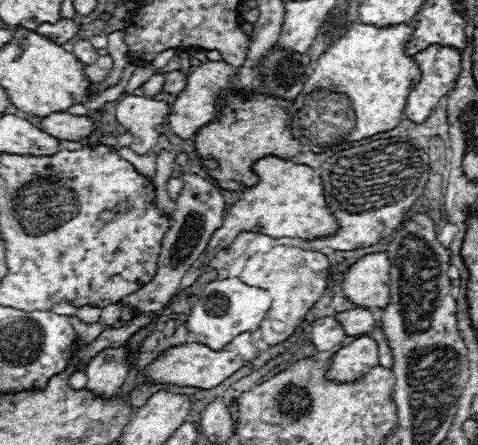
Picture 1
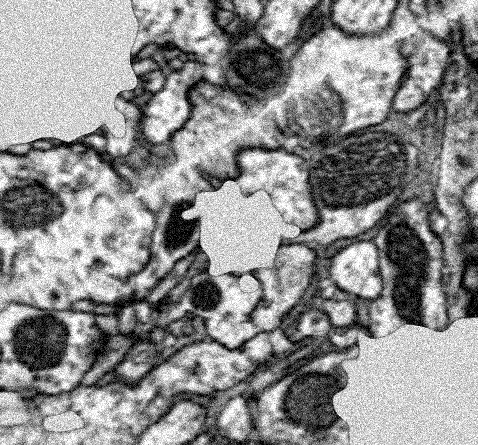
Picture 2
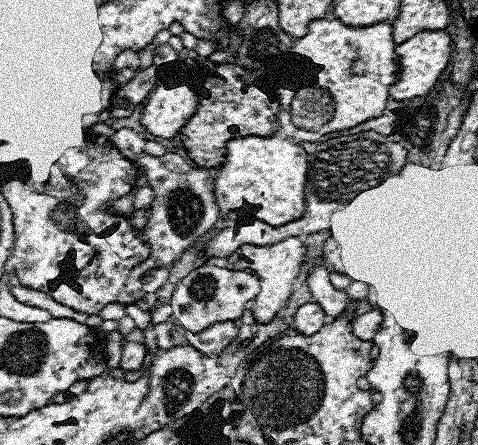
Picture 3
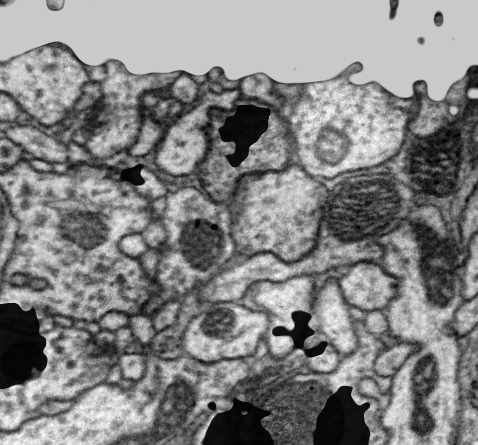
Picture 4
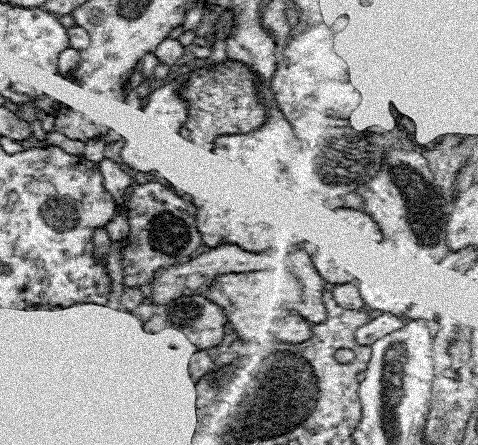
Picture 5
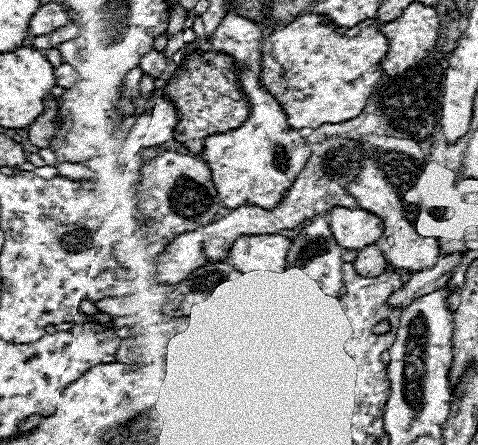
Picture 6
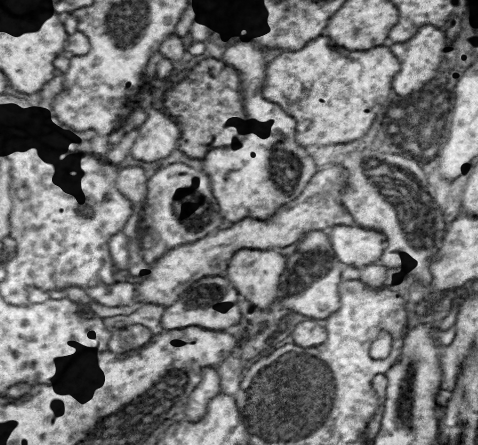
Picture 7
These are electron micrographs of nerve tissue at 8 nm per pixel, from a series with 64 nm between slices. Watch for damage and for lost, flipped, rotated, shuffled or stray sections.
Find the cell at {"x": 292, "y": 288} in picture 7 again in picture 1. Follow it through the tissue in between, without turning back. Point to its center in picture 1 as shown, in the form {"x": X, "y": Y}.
{"x": 360, "y": 323}

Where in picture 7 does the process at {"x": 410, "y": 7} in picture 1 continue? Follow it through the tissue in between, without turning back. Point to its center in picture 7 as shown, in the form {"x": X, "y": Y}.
{"x": 362, "y": 23}

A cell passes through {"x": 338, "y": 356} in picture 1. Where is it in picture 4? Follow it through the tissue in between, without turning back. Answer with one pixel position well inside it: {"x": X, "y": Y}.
{"x": 388, "y": 361}

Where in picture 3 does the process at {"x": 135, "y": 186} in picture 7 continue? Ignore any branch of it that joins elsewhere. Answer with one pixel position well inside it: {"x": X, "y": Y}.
{"x": 128, "y": 142}

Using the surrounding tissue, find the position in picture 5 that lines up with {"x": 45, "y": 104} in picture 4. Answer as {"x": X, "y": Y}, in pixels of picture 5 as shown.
{"x": 19, "y": 87}

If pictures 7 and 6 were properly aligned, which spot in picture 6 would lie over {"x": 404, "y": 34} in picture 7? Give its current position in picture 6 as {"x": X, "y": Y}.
{"x": 391, "y": 10}

